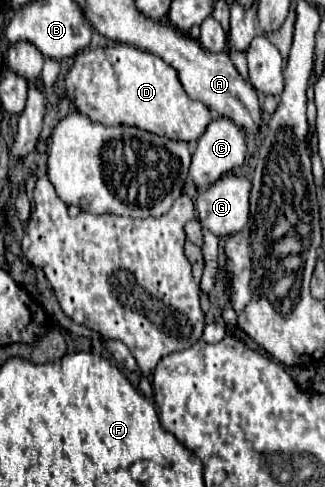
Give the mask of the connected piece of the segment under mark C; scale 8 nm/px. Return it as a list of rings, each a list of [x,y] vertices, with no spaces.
[[[217,118],[209,124],[209,128],[205,130],[205,134],[199,138],[193,158],[191,158],[191,168],[189,168],[189,176],[193,180],[193,184],[197,188],[207,188],[213,182],[217,182],[223,174],[227,174],[229,170],[237,168],[243,164],[245,160],[245,132],[241,128],[237,128],[231,120],[225,118]]]

